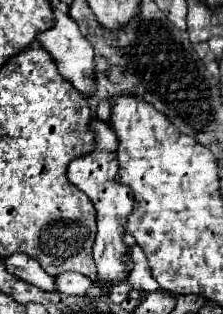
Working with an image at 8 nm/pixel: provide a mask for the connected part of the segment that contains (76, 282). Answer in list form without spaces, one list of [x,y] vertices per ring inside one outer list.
[[[64,272],[64,274],[58,274],[56,276],[56,284],[58,284],[58,290],[62,294],[84,296],[90,290],[92,280],[88,276],[78,274],[78,272]]]

